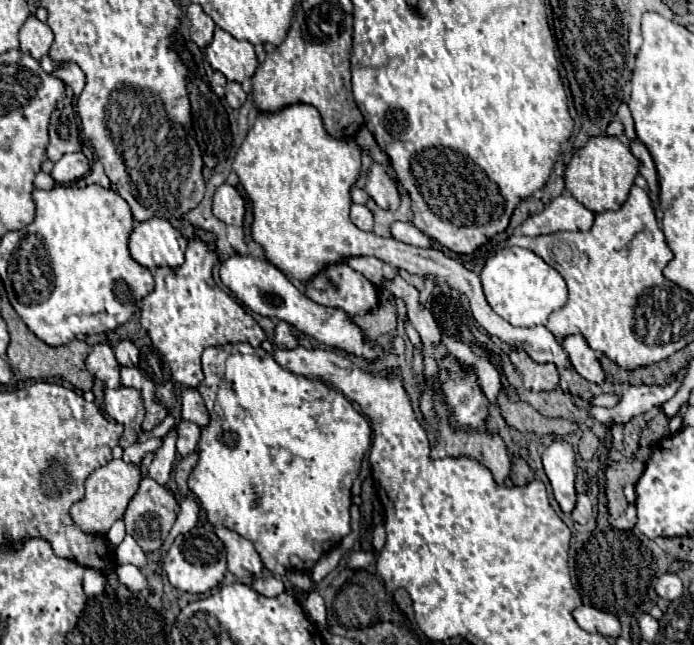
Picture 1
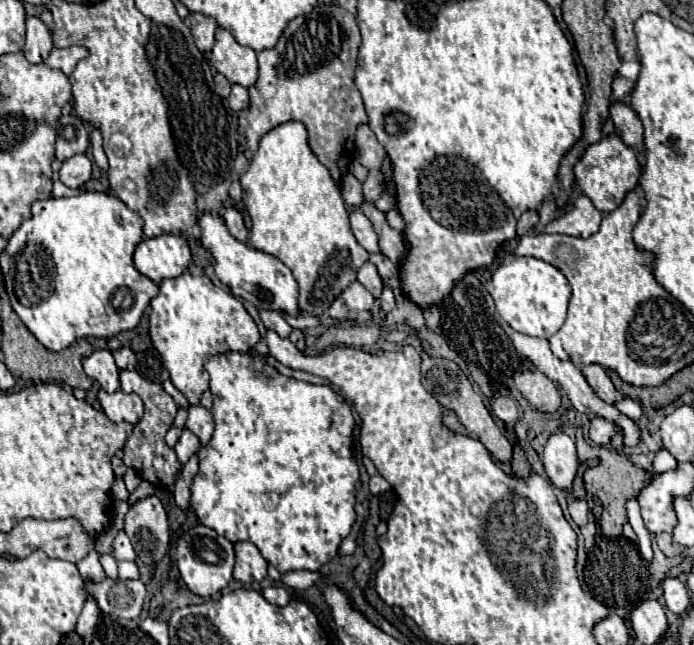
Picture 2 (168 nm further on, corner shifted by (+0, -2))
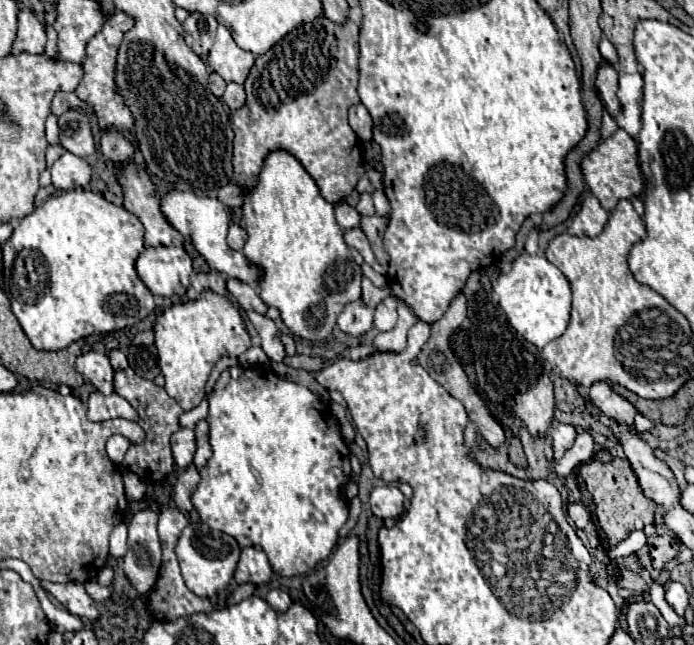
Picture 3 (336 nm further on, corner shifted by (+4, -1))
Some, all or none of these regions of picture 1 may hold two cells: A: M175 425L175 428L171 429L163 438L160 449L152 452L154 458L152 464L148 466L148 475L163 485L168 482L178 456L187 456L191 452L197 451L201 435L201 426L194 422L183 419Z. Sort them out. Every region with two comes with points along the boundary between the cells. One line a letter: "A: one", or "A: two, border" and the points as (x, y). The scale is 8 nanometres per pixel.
A: two, border (174, 428), (176, 432), (175, 447), (178, 455)

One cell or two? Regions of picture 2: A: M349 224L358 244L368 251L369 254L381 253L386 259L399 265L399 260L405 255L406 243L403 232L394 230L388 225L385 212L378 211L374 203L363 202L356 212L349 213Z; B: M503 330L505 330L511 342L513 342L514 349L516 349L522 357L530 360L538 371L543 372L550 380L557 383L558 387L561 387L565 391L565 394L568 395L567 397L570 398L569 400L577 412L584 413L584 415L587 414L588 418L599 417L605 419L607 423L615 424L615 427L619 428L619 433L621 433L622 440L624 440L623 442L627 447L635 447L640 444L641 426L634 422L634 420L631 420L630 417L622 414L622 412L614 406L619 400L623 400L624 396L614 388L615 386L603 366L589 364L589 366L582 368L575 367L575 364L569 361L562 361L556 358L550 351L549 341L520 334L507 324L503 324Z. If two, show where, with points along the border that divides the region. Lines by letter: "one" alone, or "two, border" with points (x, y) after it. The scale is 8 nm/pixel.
A: two, border (359, 208), (371, 224), (378, 239), (378, 246), (381, 252)
B: two, border (581, 368), (581, 374), (589, 386), (604, 401), (613, 405)

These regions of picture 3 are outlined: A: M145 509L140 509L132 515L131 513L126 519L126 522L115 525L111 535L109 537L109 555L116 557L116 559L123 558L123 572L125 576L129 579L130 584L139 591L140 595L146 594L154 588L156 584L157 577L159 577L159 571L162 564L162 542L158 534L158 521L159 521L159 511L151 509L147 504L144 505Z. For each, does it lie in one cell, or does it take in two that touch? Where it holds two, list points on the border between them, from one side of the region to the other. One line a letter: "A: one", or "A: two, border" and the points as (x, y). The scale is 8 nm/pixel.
A: two, border (126, 522), (126, 552), (123, 558)

